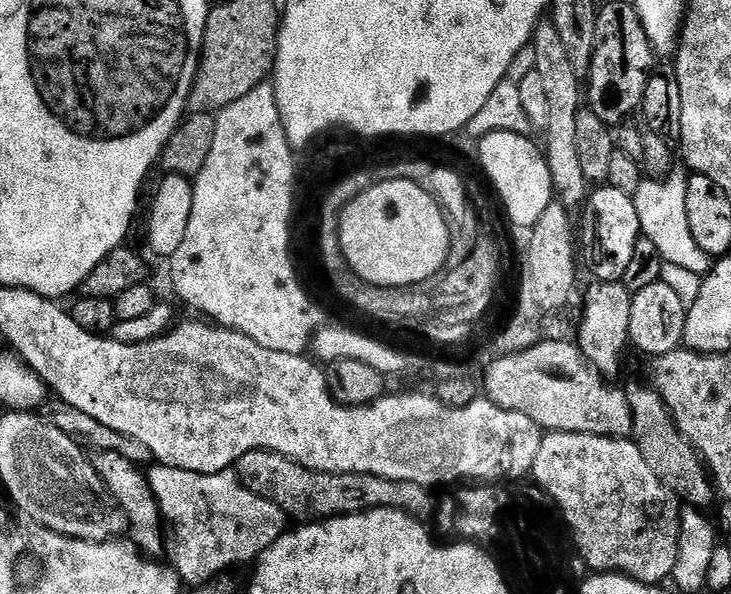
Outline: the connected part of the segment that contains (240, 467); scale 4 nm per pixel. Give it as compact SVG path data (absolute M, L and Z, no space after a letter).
M250 450L234 465L236 477L254 494L274 502L287 514L289 521L315 524L336 516L352 516L355 512L369 512L371 508L393 508L428 522L432 516L432 496L427 487L418 482L402 482L378 478L357 472L315 472L277 452Z

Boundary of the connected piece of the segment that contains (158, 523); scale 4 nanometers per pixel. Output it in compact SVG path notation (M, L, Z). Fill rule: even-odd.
M114 450L97 451L91 457L92 465L102 482L114 494L118 506L124 512L126 536L137 552L149 557L160 558L166 552L166 521L160 515L160 507L148 485L147 475L141 465L130 462L123 454L114 454Z

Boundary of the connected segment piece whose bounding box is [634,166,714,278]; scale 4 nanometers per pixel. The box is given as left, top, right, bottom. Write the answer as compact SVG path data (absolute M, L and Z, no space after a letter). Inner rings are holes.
M676 166L663 179L641 179L634 199L642 236L654 242L663 263L682 266L703 278L711 272L714 260L700 249L698 242L694 242L694 234L690 234L690 222L686 222L688 178L689 173L683 167Z

